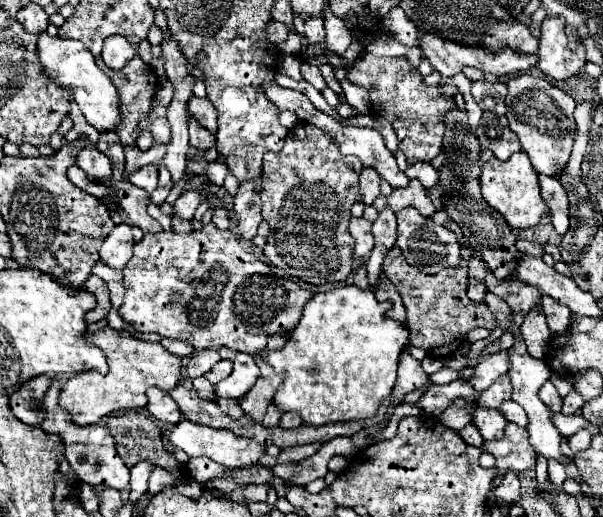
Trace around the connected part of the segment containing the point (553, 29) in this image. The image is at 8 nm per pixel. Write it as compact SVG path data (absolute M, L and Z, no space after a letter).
M546 18L542 22L542 36L540 36L540 50L538 50L540 72L554 80L566 80L576 76L584 64L586 64L584 50L572 52L568 48L564 20Z

